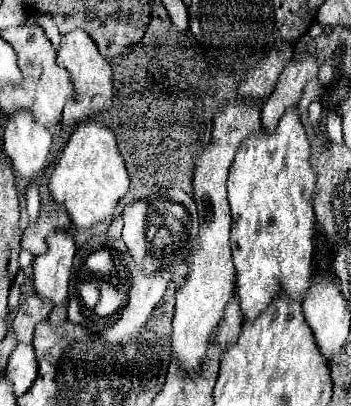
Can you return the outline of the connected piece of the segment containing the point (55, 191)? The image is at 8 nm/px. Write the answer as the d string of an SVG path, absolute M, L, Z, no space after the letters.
M84 121L70 137L64 155L70 157L64 159L66 163L62 163L62 159L58 161L52 173L52 181L48 183L54 201L66 207L66 213L76 229L90 233L90 243L98 243L100 237L116 237L122 241L120 227L114 227L114 209L126 195L130 179L122 155L118 153L114 133L96 121Z

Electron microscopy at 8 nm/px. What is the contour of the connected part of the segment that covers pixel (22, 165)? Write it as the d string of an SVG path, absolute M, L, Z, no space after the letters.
M28 111L10 115L4 129L4 151L12 161L12 171L18 181L32 181L36 171L42 171L52 145L52 135L38 125Z

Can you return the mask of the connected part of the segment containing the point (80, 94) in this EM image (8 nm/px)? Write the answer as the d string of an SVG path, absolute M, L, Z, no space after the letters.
M74 29L66 35L62 35L60 47L58 47L58 65L68 69L74 81L74 99L66 107L66 121L78 123L82 119L100 115L102 111L112 107L112 91L114 91L114 79L112 79L112 67L110 63L100 55L98 47L90 39L90 35L82 29Z

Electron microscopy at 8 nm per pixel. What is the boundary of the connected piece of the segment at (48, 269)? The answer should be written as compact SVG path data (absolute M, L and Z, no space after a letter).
M56 231L48 237L48 251L34 261L34 289L52 305L68 303L68 281L76 253L74 239L68 231Z

